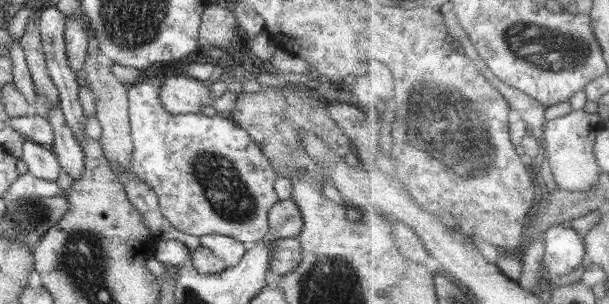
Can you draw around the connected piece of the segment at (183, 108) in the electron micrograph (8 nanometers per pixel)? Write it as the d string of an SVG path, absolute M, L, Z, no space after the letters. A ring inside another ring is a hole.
M184 74L164 78L164 82L160 84L160 101L166 107L166 111L170 111L172 115L198 114L202 107L210 106L214 99L210 91L210 83L198 81Z

